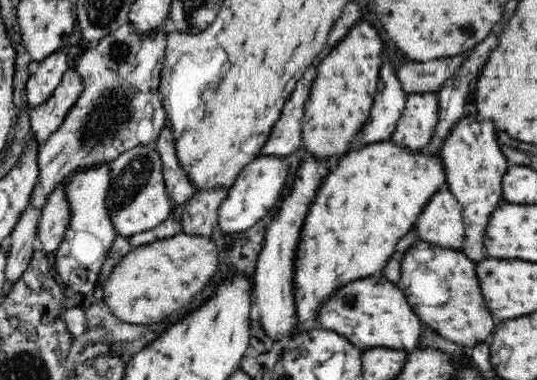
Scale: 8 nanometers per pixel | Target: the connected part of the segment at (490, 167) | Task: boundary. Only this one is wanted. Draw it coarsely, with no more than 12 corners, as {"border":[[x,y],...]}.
{"border":[[459,119],[440,157],[462,206],[461,251],[487,259],[510,163],[493,123]]}

